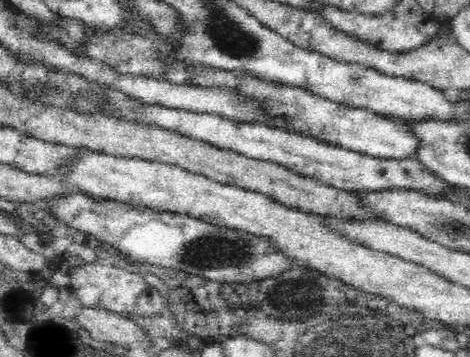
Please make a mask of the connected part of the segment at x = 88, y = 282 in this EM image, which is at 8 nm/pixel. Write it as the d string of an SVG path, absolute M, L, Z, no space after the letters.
M76 260L70 263L70 280L73 288L71 291L84 307L96 307L126 316L135 311L138 296L150 288L146 284L148 280L144 280L140 274L128 272L126 268L117 268L115 264L101 264L101 261L82 264Z

